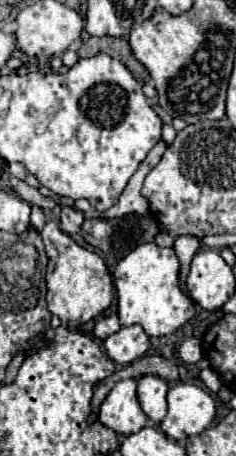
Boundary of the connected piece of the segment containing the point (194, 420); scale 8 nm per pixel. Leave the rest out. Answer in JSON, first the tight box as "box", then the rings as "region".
{"box":[160,384,216,440],"region":[[[176,384],[167,393],[168,414],[160,430],[172,440],[186,440],[188,436],[202,434],[216,418],[216,402],[200,386]]]}

